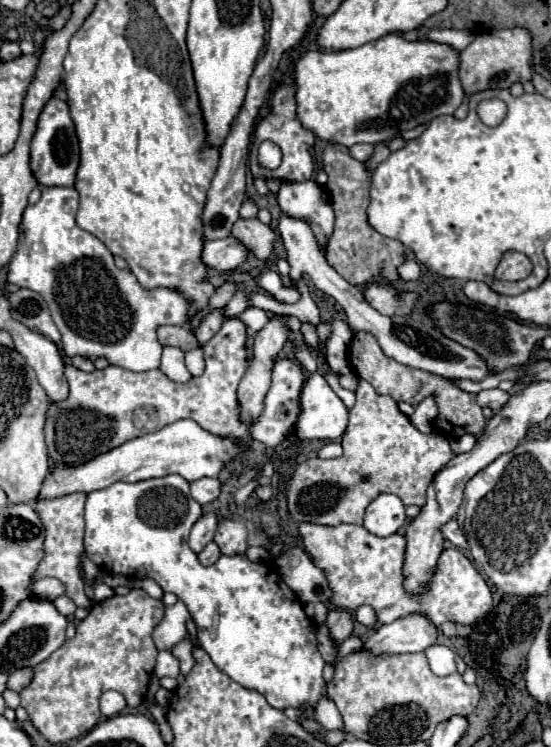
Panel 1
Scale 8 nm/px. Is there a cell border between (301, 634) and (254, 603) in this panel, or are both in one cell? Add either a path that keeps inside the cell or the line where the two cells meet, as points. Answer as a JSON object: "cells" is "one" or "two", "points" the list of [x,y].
{"cells":"one","points":[[293,637]]}

